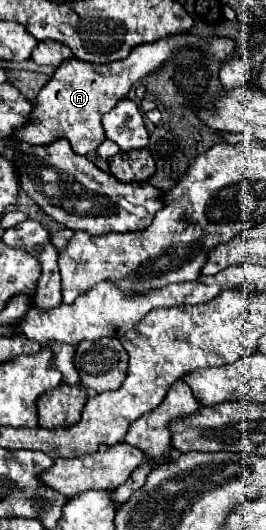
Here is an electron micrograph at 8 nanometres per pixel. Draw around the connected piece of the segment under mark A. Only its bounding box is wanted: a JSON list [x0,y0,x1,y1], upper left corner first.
[16,36,236,156]

